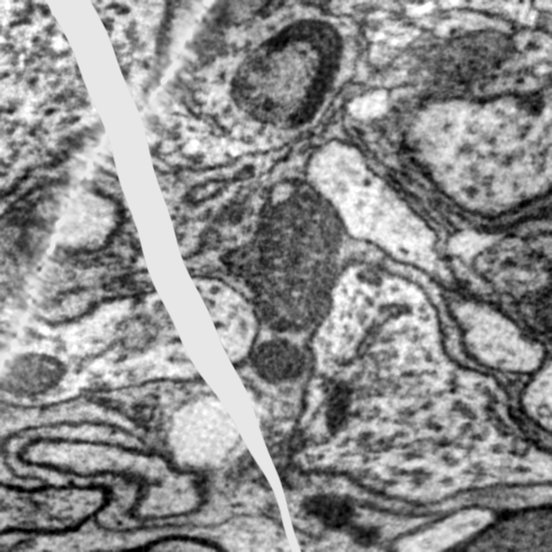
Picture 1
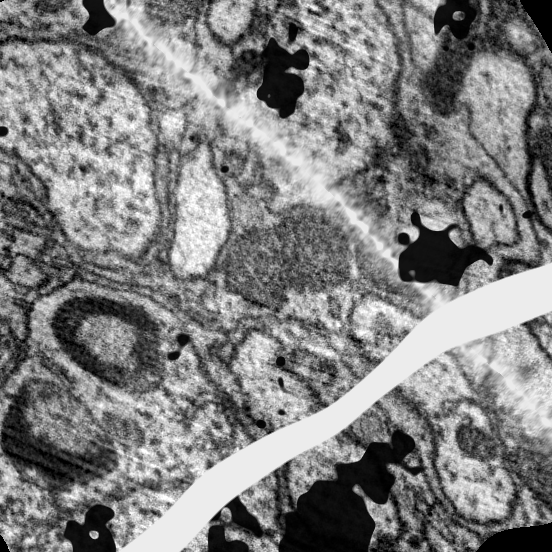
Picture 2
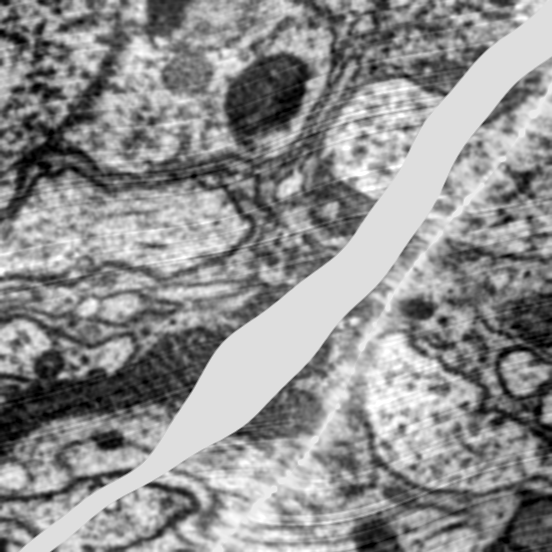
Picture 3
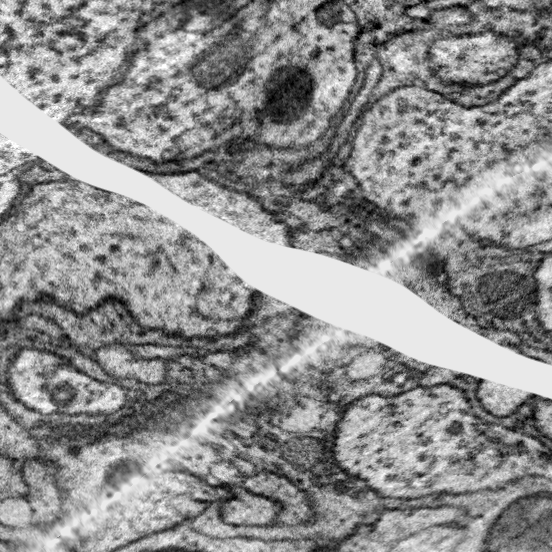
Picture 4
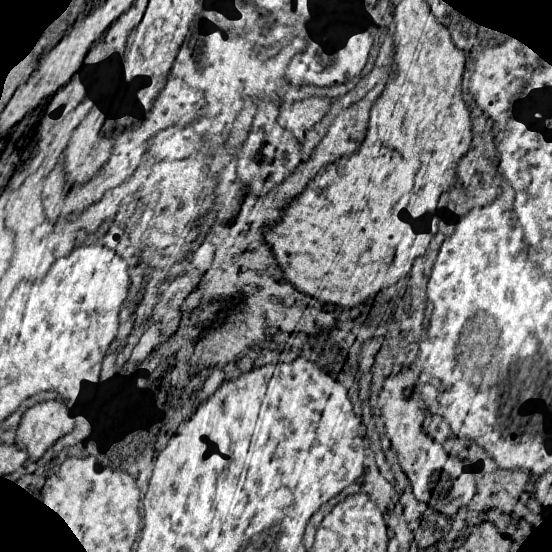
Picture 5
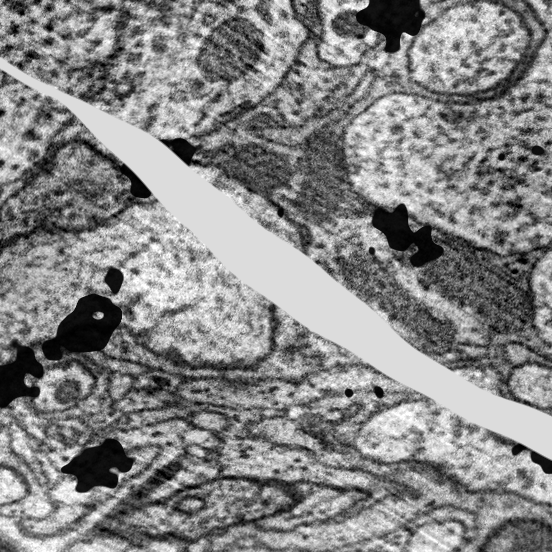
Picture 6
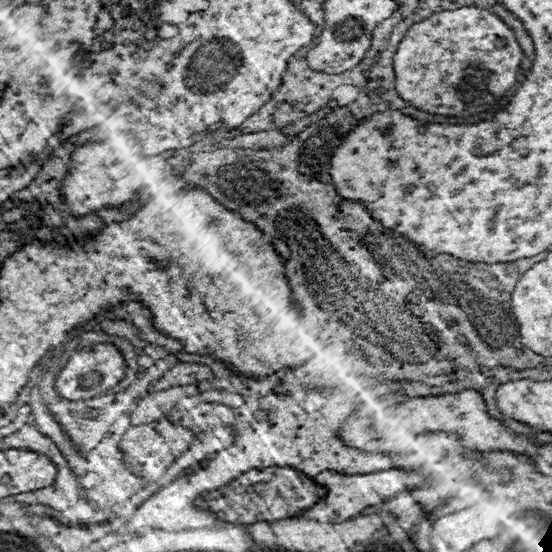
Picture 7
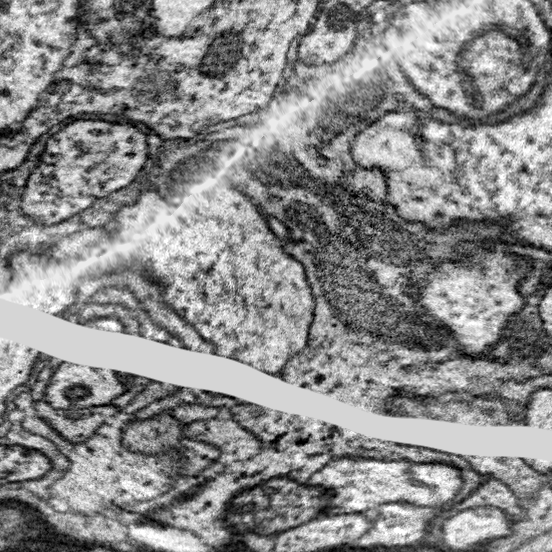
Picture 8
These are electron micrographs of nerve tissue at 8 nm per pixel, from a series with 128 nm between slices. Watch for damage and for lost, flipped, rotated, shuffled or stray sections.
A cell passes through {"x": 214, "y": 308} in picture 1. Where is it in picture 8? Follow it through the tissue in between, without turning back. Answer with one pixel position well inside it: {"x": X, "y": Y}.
{"x": 85, "y": 382}

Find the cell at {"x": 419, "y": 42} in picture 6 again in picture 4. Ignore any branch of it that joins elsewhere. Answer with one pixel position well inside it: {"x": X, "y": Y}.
{"x": 487, "y": 59}

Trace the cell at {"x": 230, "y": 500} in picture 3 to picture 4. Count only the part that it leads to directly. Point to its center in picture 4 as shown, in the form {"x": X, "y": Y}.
{"x": 247, "y": 508}

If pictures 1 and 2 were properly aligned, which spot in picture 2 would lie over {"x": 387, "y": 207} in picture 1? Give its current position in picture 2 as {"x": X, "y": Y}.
{"x": 187, "y": 206}

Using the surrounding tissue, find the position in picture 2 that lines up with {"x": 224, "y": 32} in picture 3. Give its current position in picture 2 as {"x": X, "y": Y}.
{"x": 71, "y": 406}

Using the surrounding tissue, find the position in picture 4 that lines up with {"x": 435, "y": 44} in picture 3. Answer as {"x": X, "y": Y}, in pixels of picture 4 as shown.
{"x": 465, "y": 60}

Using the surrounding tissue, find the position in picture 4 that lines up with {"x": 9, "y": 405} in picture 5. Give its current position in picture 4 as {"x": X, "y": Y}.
{"x": 522, "y": 438}

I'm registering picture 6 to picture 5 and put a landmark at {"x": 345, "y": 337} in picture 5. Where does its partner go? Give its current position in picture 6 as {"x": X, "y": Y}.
{"x": 299, "y": 171}

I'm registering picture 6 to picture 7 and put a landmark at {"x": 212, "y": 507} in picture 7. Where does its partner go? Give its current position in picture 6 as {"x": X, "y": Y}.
{"x": 198, "y": 514}

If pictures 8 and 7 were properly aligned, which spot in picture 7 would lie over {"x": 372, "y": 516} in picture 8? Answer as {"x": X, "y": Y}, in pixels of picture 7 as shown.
{"x": 380, "y": 522}

